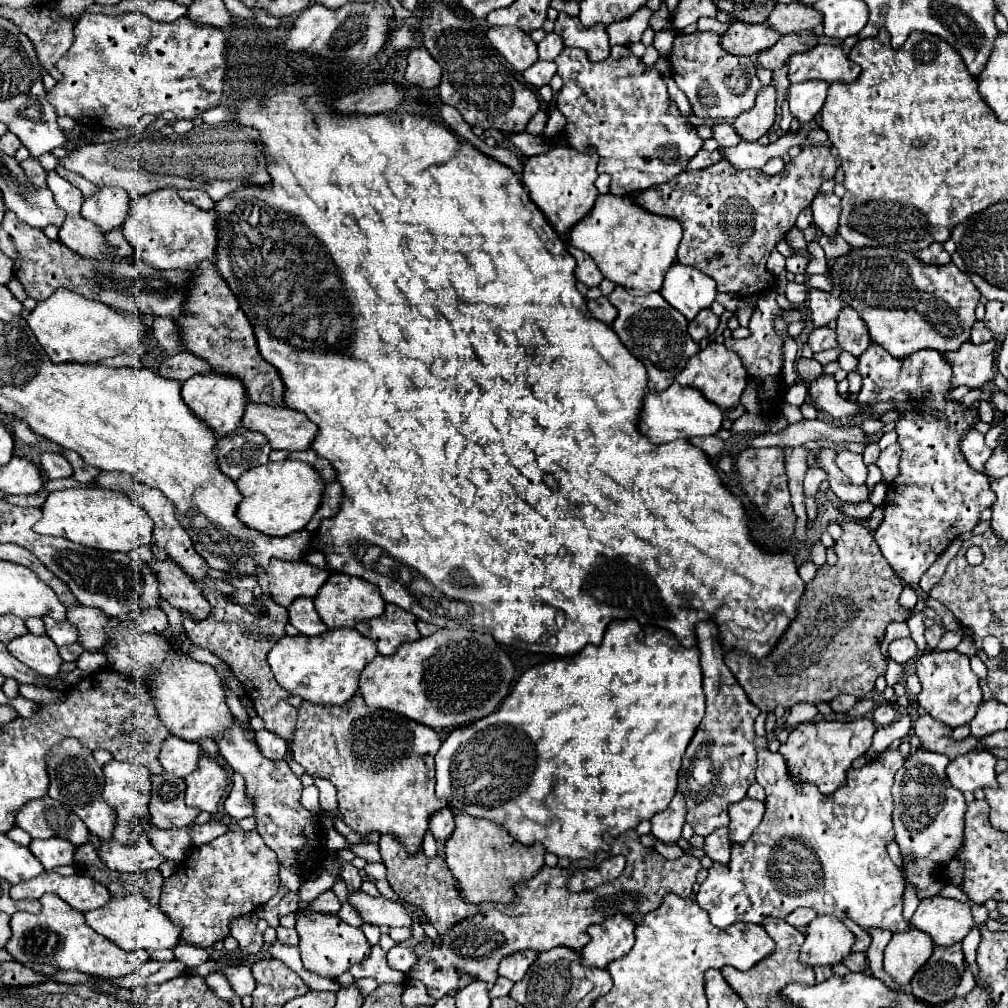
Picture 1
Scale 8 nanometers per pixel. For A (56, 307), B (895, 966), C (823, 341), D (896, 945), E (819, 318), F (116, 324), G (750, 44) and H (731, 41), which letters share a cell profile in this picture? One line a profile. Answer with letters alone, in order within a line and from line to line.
A F
B D
C
E
G H

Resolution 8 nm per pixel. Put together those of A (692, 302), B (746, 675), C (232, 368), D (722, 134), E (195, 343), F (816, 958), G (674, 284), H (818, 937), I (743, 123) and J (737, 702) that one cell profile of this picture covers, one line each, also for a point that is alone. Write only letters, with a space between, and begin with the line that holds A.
A G
B
C E
D
F H
I
J

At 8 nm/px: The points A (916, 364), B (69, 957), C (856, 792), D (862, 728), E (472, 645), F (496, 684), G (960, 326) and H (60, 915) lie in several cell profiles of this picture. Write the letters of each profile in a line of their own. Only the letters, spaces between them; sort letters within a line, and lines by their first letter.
A
B H
C
D
E F
G

